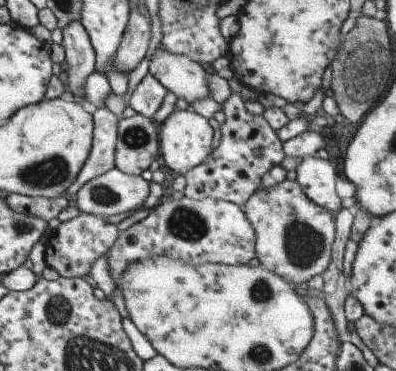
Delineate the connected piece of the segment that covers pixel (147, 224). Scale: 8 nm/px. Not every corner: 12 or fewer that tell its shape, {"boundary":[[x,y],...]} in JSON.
{"boundary":[[170,197],[120,231],[112,280],[139,260],[243,265],[256,257],[240,206]]}

